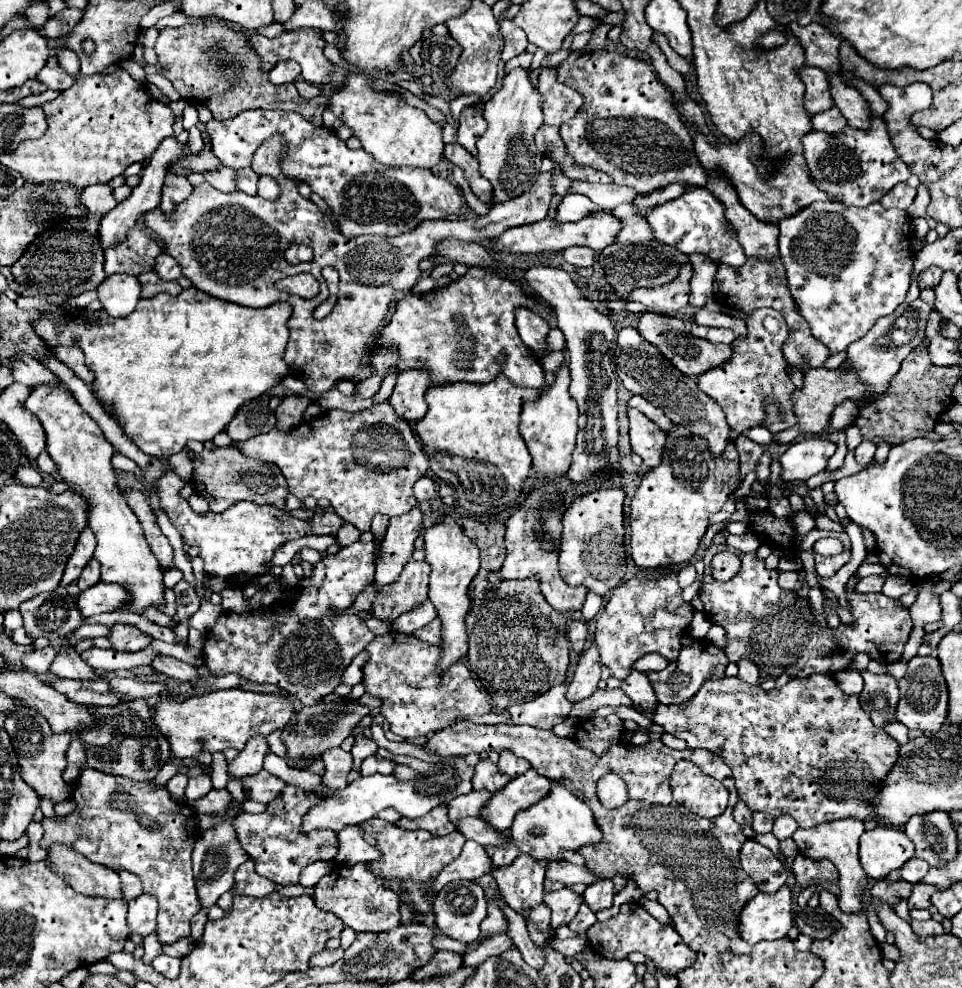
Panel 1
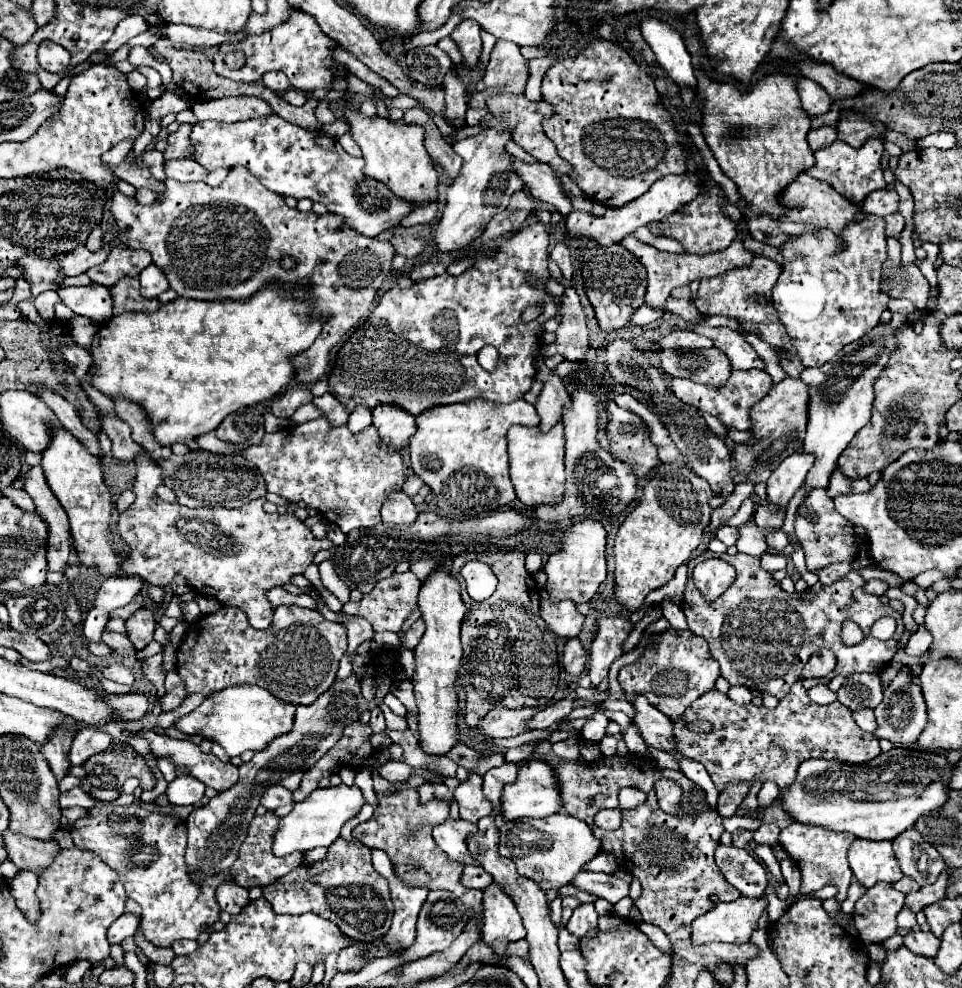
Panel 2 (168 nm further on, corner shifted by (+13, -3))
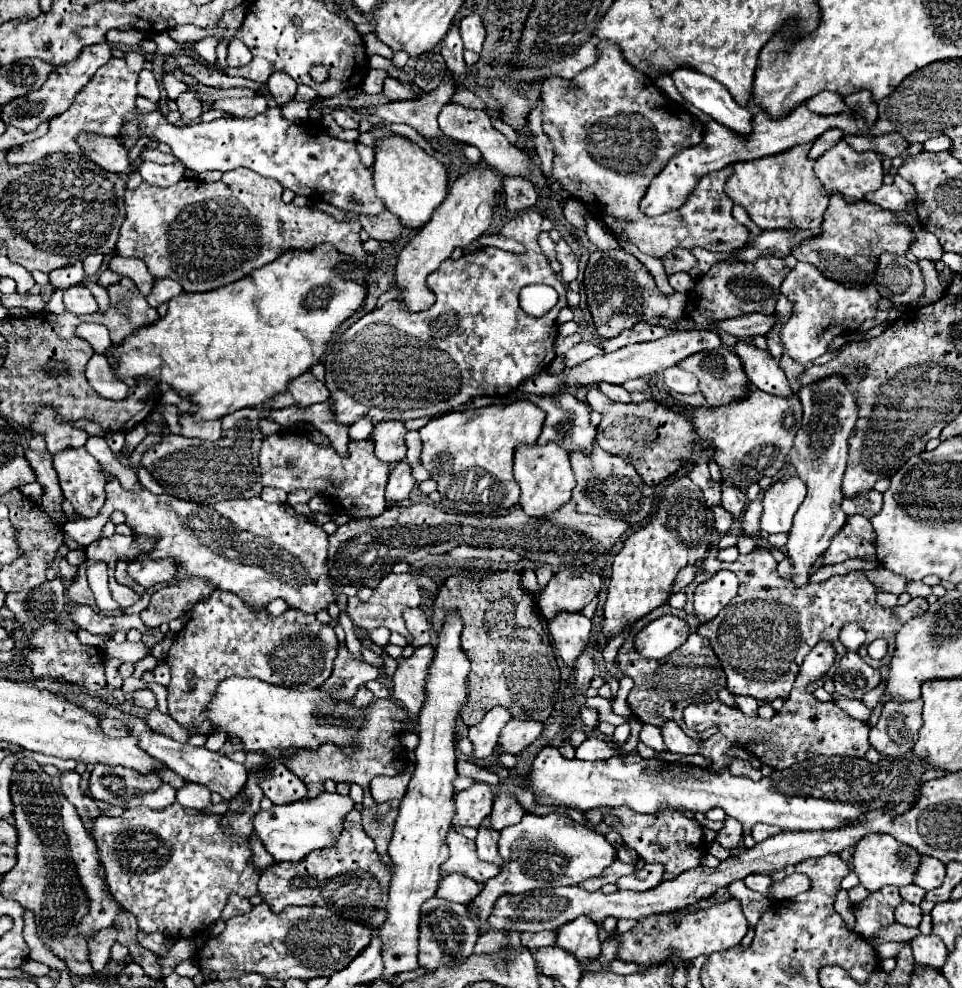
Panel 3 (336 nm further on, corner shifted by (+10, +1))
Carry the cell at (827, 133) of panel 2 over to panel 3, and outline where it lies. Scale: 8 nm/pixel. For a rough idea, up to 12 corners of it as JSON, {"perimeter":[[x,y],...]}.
{"perimeter":[[838,128],[820,134],[810,150],[810,158],[822,156],[836,142],[842,132]]}

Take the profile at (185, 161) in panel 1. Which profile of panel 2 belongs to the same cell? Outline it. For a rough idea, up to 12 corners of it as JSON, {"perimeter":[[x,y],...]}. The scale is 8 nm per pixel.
{"perimeter":[[181,124],[167,138],[165,160],[189,158],[193,124]]}

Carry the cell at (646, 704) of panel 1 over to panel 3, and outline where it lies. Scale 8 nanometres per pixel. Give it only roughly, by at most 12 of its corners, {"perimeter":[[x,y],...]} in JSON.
{"perimeter":[[664,720],[662,738],[670,752],[698,754],[698,742],[674,720]]}

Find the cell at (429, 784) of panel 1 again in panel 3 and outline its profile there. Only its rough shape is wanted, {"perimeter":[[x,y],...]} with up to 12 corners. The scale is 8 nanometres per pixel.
{"perimeter":[[322,792],[254,816],[276,862],[332,846],[354,800]]}

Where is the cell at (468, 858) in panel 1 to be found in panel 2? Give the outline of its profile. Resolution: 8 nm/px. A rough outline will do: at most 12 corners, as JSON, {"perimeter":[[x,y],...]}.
{"perimeter":[[373,850],[373,866],[391,884],[395,906],[389,932],[377,944],[401,950],[415,940],[417,914],[427,888],[397,878],[385,852]]}

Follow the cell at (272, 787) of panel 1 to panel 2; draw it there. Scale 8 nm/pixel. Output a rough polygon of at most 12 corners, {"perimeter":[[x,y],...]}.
{"perimeter":[[269,786],[261,804],[269,810],[291,804],[293,794],[283,786]]}

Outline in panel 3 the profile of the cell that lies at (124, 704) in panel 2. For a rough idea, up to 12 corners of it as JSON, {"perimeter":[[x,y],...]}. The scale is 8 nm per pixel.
{"perimeter":[[158,708],[150,710],[144,720],[152,730],[174,738],[188,738],[178,722]]}

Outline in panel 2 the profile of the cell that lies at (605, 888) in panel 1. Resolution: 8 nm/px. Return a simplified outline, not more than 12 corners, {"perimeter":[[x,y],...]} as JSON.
{"perimeter":[[579,904],[565,928],[579,940],[597,930],[593,904]]}

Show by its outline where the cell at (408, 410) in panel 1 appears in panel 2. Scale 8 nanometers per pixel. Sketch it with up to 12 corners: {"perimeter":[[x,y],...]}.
{"perimeter":[[377,406],[373,426],[381,444],[407,448],[415,416],[397,406]]}

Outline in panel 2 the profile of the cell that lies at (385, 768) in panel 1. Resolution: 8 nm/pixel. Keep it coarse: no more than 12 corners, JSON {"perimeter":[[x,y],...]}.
{"perimeter":[[387,762],[381,776],[389,782],[403,782],[411,768],[403,762]]}

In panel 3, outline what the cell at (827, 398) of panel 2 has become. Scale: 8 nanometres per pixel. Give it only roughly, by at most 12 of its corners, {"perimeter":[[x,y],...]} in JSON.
{"perimeter":[[842,374],[802,386],[790,460],[808,494],[786,550],[794,584],[846,522],[858,404]]}

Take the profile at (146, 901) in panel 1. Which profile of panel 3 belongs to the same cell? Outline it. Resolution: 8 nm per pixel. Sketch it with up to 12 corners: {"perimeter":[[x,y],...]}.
{"perimeter":[[118,928],[98,932],[90,946],[90,964],[100,972],[110,960]]}

